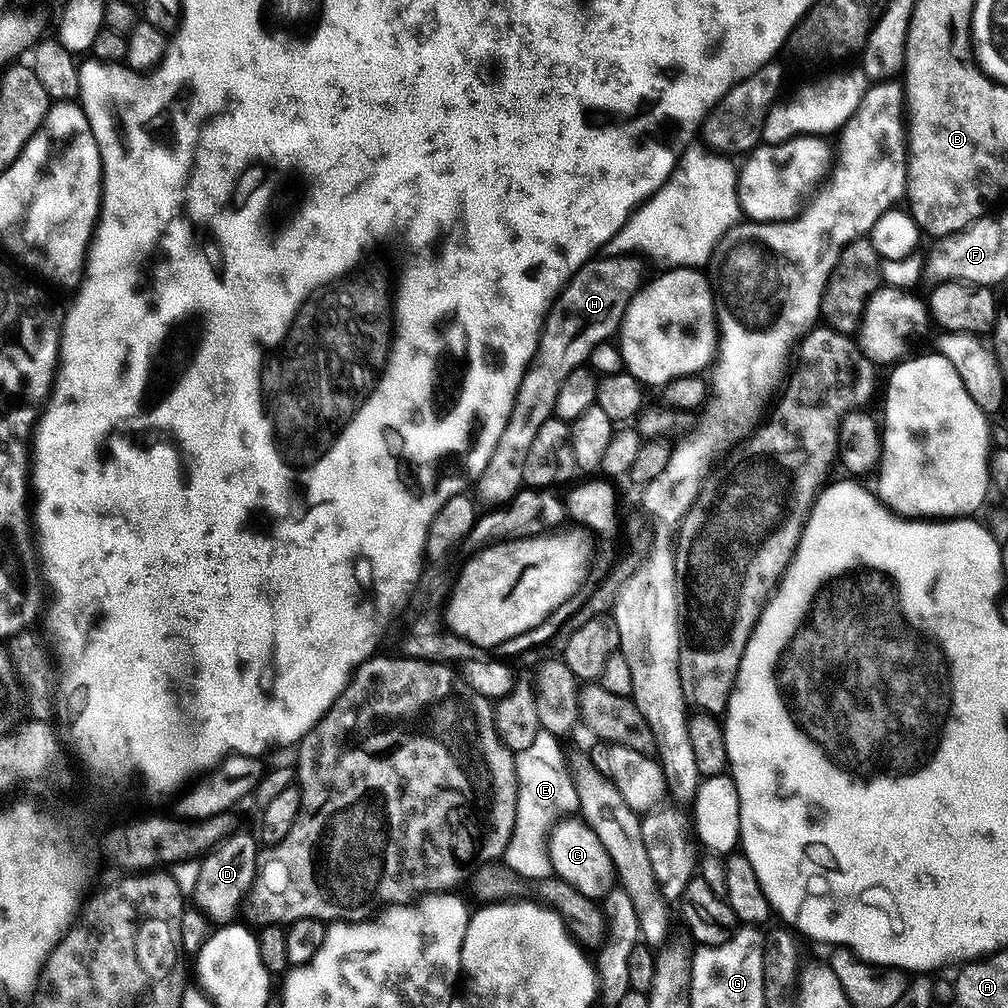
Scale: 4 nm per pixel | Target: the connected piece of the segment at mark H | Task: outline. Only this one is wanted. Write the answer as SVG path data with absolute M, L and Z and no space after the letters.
M636 254L597 255L568 279L552 301L552 307L544 317L536 353L514 394L510 418L506 418L506 426L498 437L498 446L494 446L494 454L490 454L490 462L486 462L486 470L482 470L474 484L474 488L480 491L479 499L484 499L485 505L502 505L514 499L525 487L522 469L526 467L526 454L538 429L553 419L562 382L566 382L570 370L581 367L587 361L596 344L611 341L617 335L626 306L630 306L634 294L645 283L644 264L640 260L643 259Z

